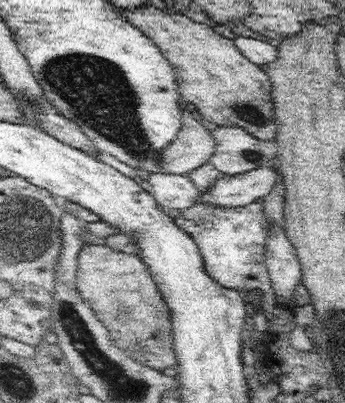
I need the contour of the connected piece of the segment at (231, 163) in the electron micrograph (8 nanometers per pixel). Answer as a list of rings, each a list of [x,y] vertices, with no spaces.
[[[210,126],[216,149],[209,163],[224,175],[244,174],[273,163],[279,145],[276,139],[260,141],[241,127]]]

